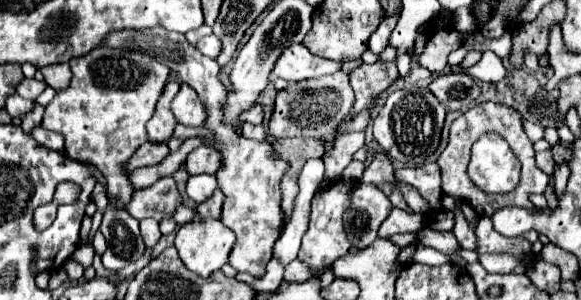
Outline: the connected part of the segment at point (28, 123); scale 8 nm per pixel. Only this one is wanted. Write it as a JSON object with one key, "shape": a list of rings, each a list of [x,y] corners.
{"shape":[[[37,104],[35,110],[23,118],[23,124],[21,124],[23,132],[27,132],[27,136],[31,136],[33,128],[37,128],[41,124],[41,118],[43,118],[43,108]]]}

